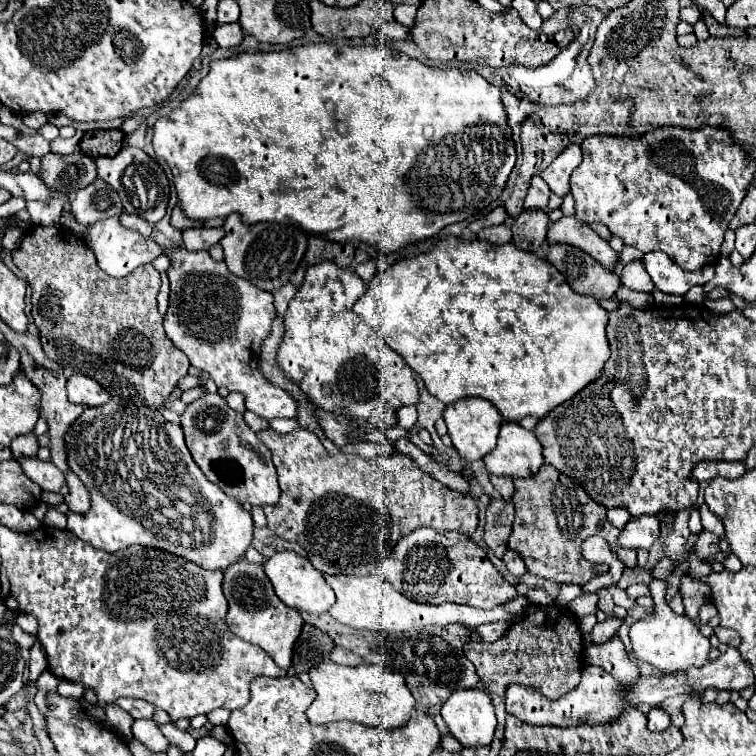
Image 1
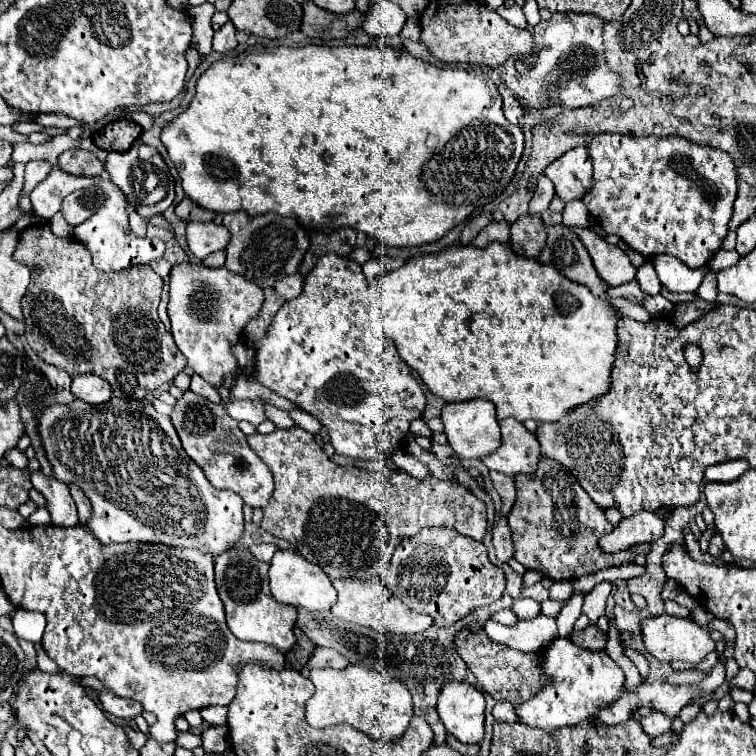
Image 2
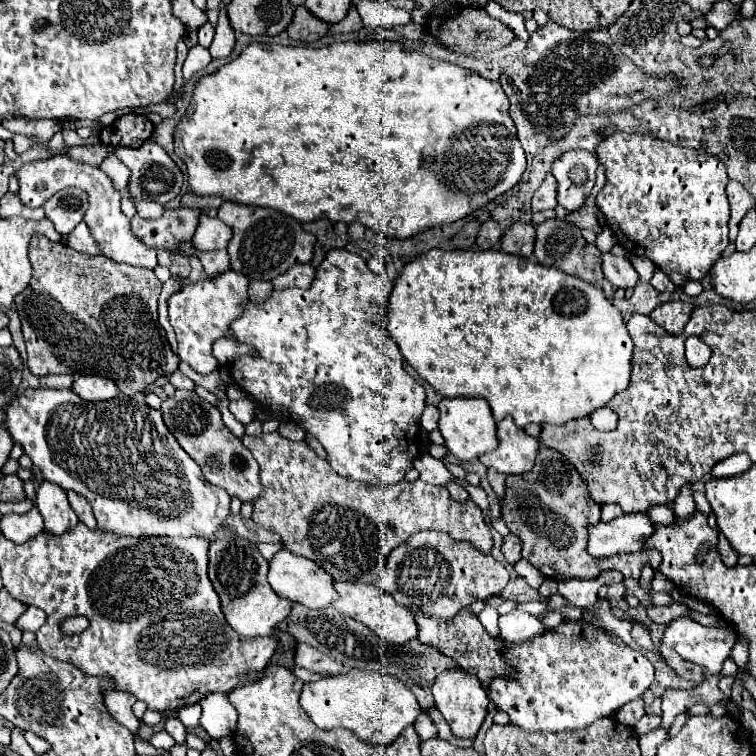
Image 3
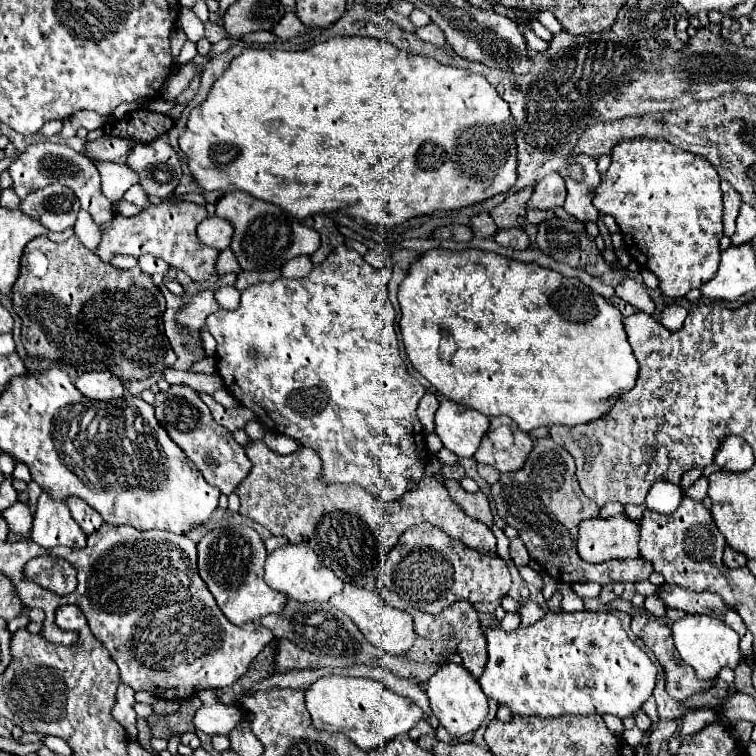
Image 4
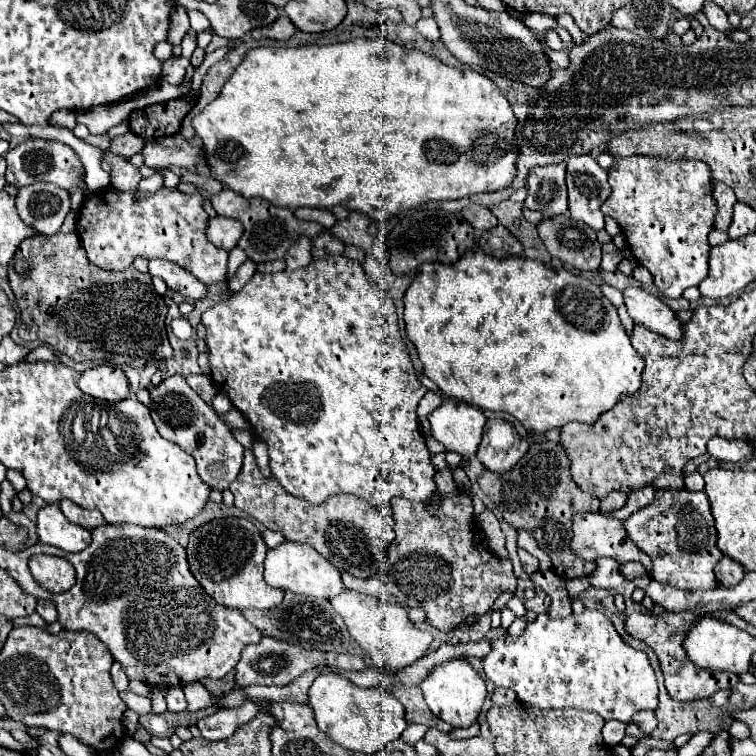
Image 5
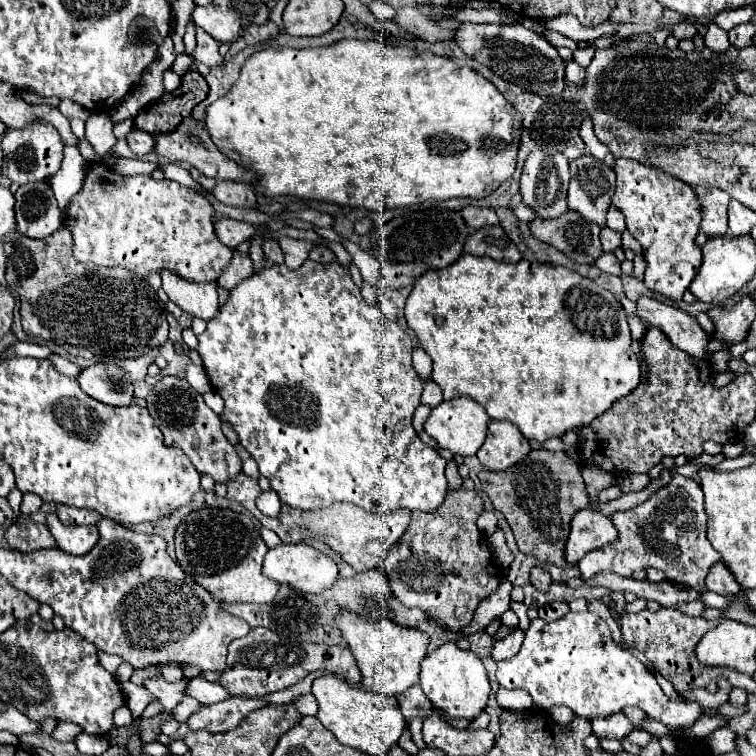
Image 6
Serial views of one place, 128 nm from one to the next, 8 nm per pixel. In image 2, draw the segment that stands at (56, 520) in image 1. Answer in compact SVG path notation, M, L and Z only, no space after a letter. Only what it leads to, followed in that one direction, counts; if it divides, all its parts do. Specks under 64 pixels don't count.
M38 508L38 510L28 518L28 522L34 524L34 526L48 526L48 524L52 524L46 508Z

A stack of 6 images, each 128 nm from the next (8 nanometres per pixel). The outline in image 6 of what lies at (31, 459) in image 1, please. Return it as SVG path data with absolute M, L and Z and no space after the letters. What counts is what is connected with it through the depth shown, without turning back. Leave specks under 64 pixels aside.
M52 512L46 514L46 526L52 532L56 546L68 554L86 554L98 542L98 528L90 526L72 526L62 524L60 518Z

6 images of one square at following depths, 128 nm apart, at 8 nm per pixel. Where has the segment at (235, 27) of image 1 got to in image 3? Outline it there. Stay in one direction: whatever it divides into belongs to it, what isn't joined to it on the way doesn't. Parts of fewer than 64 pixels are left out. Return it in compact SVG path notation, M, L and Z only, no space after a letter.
M222 10L218 24L216 24L216 36L208 50L210 50L212 58L226 58L226 56L230 56L232 48L234 48L234 30L230 26L226 10Z

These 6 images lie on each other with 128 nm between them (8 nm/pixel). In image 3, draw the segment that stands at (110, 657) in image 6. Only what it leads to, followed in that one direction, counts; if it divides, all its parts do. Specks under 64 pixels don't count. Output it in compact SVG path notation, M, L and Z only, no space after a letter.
M104 690L104 706L106 710L122 724L126 726L134 735L137 734L140 720L133 714L132 706L136 698L126 692L116 692L116 690Z

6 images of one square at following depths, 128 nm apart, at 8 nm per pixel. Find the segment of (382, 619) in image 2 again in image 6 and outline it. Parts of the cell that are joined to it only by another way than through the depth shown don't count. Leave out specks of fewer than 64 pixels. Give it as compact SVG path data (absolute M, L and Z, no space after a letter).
M346 608L336 610L336 626L340 628L344 640L348 642L358 668L362 672L362 684L366 690L396 696L418 682L420 662L426 656L430 636L418 628L400 626L392 620L372 622L356 612L348 612Z

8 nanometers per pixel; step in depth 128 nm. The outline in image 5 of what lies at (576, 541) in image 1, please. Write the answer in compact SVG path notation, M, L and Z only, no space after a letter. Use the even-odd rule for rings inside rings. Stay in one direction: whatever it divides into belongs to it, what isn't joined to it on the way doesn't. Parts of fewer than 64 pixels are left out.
M540 442L532 444L526 456L506 474L496 472L484 472L478 478L480 488L492 498L492 502L502 512L502 518L512 528L522 528L538 538L538 544L548 552L552 560L552 570L564 578L586 578L596 570L596 562L584 562L570 550L570 538L572 538L572 516L578 512L596 512L600 500L592 494L584 494L576 488L572 476L570 476L570 462L566 458L566 452L560 444L554 442ZM582 494L582 508L572 508L572 500L580 498ZM626 562L626 564L622 564L622 566L620 566L620 574L624 576L624 580L632 582L634 578L644 576L644 574L646 574L646 570L644 570L644 566L642 566L640 562Z

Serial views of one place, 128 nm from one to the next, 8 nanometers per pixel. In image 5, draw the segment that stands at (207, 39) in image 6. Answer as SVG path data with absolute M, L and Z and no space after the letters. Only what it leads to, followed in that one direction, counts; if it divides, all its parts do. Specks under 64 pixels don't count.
M192 10L188 12L188 16L191 28L196 30L197 33L210 28L209 21L202 12Z

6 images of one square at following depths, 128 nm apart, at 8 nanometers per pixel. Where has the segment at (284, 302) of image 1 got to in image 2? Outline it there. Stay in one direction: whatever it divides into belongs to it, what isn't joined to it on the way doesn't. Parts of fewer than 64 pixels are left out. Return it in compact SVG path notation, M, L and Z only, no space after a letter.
M298 272L292 274L292 276L284 276L282 280L278 280L274 284L274 290L284 298L284 300L292 300L296 298L300 292L302 292L302 282L304 282L304 276L300 276Z

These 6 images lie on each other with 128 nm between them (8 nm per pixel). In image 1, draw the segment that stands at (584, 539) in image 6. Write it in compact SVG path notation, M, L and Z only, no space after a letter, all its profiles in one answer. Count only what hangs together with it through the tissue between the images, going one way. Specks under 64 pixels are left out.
M638 516L632 518L620 532L618 544L622 548L644 548L650 550L650 546L660 538L662 524L658 516Z

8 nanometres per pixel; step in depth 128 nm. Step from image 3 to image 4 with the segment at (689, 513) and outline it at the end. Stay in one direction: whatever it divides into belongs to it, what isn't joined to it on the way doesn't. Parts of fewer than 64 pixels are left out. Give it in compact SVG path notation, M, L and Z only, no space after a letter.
M692 468L692 470L688 470L684 476L682 476L682 482L680 482L680 488L682 488L682 496L684 496L684 492L698 480L702 476L702 470L696 470L696 468Z

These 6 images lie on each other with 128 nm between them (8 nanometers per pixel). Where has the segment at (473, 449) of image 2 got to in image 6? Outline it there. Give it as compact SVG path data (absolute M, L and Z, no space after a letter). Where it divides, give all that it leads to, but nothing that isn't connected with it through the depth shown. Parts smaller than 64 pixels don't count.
M454 398L450 402L438 404L432 410L430 418L424 422L424 430L438 442L440 448L446 448L460 456L474 456L486 438L486 424L488 414L484 412L484 408L480 408L480 404L468 398Z

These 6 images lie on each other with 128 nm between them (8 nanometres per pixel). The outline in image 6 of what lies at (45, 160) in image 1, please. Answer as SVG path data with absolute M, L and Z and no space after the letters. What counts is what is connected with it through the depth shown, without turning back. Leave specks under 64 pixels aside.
M132 128L132 132L126 136L126 142L128 142L130 150L136 156L144 156L144 154L150 154L154 150L154 138L152 138L152 134L136 130L136 128Z

